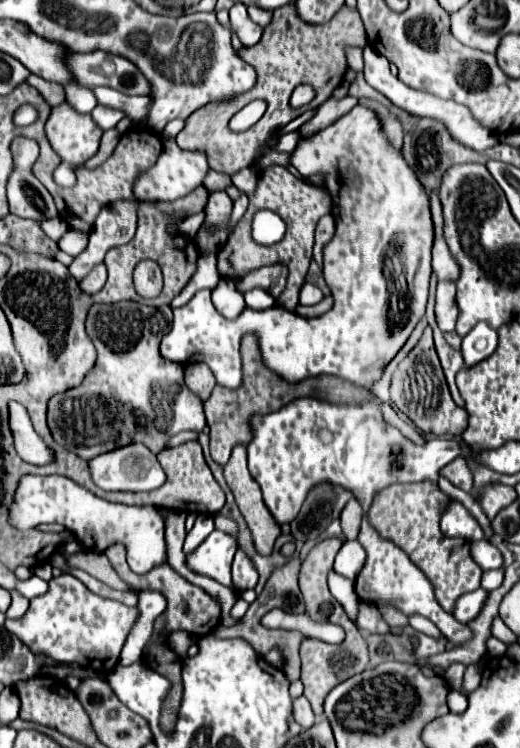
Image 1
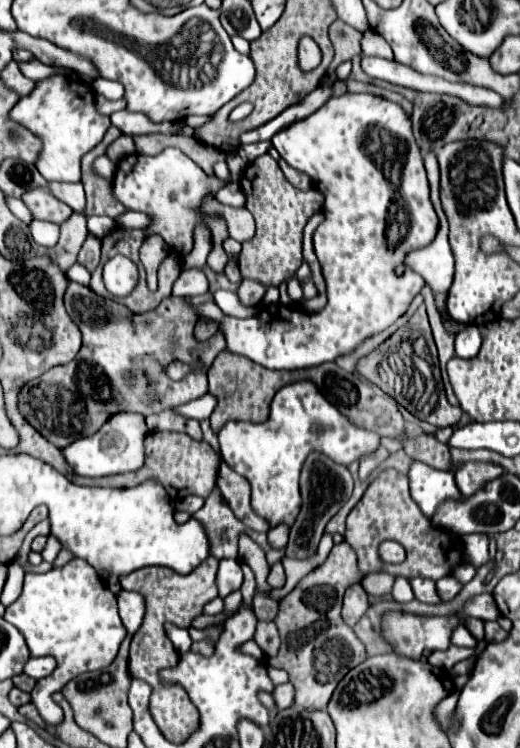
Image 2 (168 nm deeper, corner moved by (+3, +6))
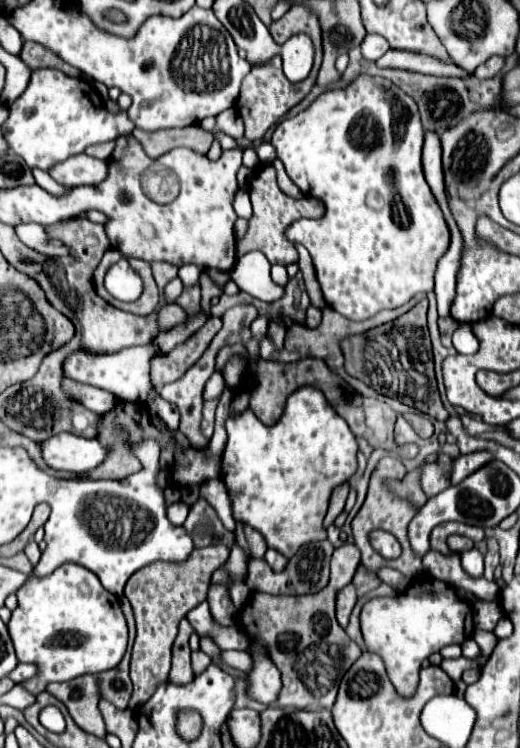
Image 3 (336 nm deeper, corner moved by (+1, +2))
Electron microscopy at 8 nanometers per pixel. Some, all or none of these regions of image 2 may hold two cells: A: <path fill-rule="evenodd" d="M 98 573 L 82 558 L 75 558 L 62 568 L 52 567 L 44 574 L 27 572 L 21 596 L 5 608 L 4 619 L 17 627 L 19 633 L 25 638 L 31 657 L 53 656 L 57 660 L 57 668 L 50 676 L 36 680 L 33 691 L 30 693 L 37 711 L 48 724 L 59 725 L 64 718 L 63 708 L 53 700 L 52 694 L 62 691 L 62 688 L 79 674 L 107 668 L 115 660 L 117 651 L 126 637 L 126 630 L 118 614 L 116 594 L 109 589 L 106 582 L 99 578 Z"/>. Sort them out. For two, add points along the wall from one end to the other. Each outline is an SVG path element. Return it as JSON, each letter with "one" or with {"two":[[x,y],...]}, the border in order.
{"A":"one"}

